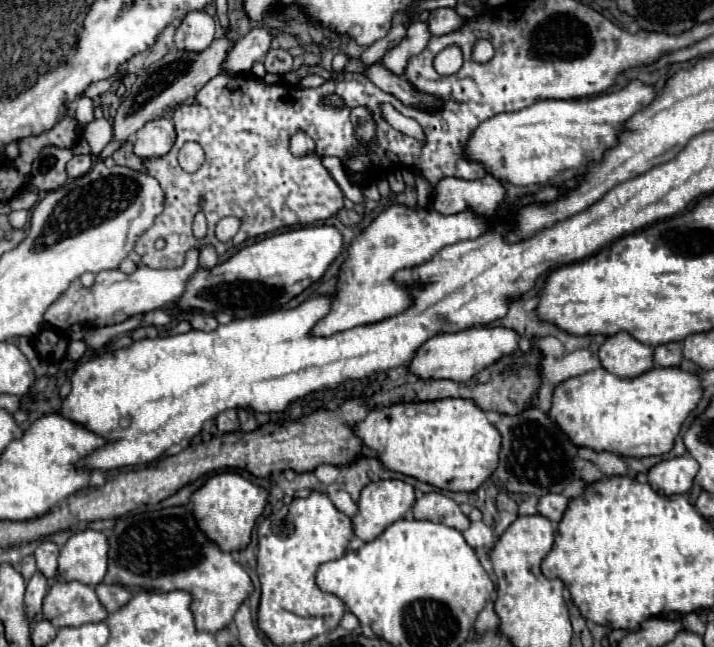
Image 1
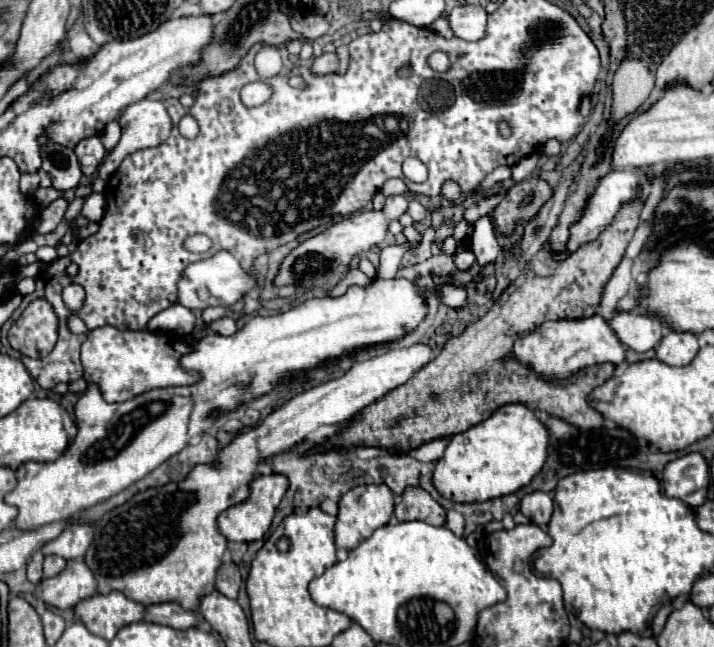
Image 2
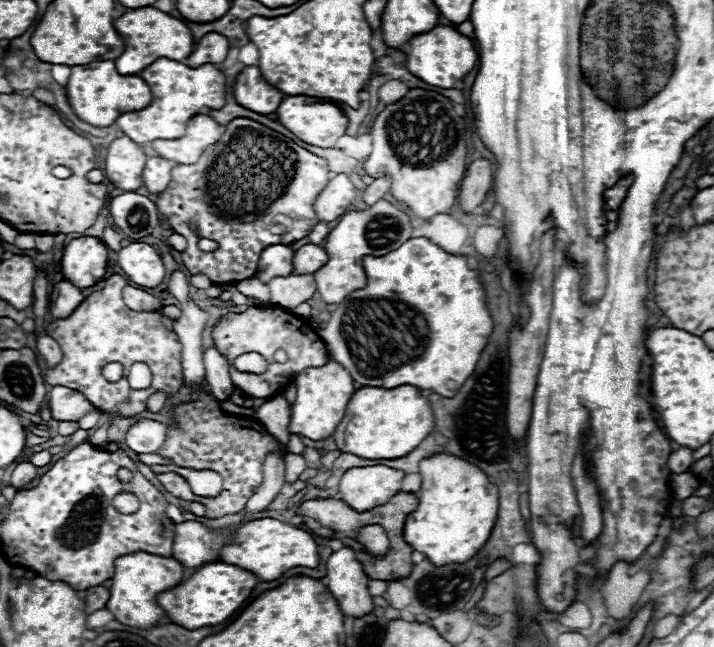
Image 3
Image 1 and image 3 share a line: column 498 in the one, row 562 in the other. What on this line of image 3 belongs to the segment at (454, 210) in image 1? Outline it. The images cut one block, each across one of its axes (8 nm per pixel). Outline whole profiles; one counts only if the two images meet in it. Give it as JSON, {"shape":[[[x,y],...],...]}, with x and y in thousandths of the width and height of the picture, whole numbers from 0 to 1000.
{"shape":[[[266,804],[246,810],[241,859],[263,878],[280,878],[283,872],[303,866],[305,850],[328,822],[331,819],[303,825],[294,816],[283,813],[280,807],[266,807]]]}

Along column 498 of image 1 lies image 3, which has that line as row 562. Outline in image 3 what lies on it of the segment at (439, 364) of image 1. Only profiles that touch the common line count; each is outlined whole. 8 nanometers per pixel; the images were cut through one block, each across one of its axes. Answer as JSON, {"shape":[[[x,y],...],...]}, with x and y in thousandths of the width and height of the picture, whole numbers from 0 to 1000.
{"shape":[[[482,844],[473,853],[468,853],[459,862],[457,878],[457,906],[485,952],[507,955],[524,943],[524,930],[515,915],[518,893],[510,887],[507,872],[499,866],[493,847]]]}

